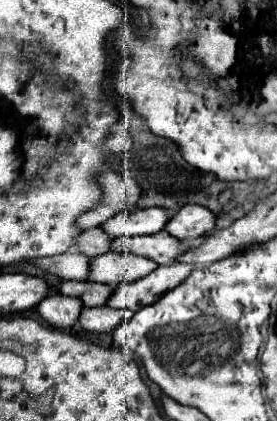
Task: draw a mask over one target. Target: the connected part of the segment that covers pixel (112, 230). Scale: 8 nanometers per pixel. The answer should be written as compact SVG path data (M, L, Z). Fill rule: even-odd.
M143 208L135 212L121 212L103 224L103 230L113 238L121 236L143 236L157 234L165 228L171 216L165 208Z

